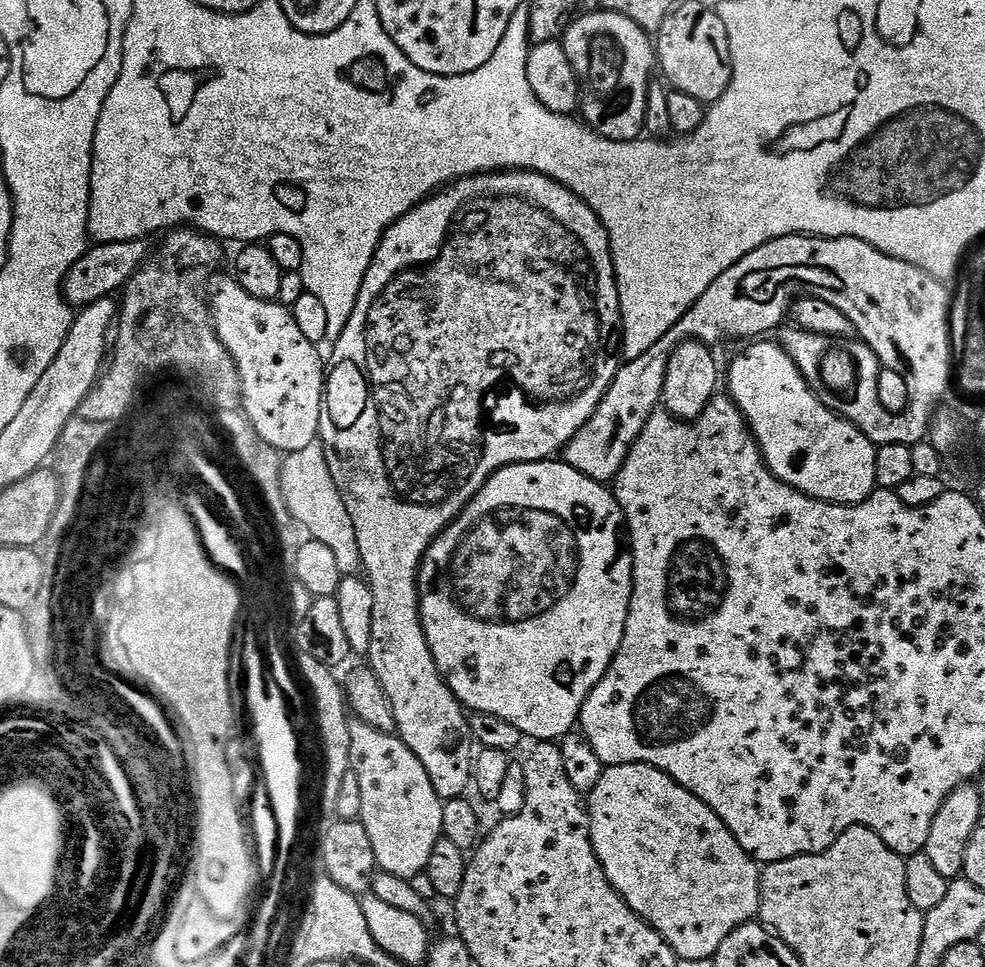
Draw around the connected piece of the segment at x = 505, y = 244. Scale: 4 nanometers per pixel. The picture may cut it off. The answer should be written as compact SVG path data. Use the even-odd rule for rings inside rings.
M493 170L465 176L463 180L455 181L429 196L418 208L411 208L405 216L394 221L384 231L380 245L376 247L372 264L364 274L352 317L331 345L332 357L326 360L330 375L324 381L324 411L320 413L318 440L324 446L328 469L354 522L362 572L374 596L372 641L366 660L388 701L395 735L400 737L405 748L412 751L412 756L418 758L443 801L463 797L467 788L469 791L474 744L468 735L465 709L436 668L420 625L420 562L438 533L443 532L460 515L460 510L471 502L474 493L492 473L500 468L509 468L512 464L533 464L535 460L547 460L567 448L574 434L578 434L578 430L582 430L582 426L592 417L610 382L616 377L618 353L622 348L620 295L608 231L587 200L573 192L567 183L556 178L551 180L544 175L548 174L540 170Z

